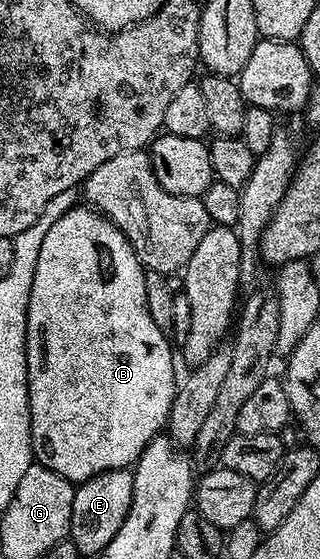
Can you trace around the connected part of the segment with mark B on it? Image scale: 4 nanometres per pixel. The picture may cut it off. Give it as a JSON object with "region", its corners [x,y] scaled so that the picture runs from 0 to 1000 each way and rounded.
{"region":[[[241,367],[194,388],[181,388],[181,395],[169,395],[169,404],[144,415],[144,426],[131,431],[131,445],[119,453],[119,474],[106,479],[106,510],[94,510],[94,553],[88,555],[88,572],[81,574],[81,624],[88,637],[81,639],[81,653],[88,655],[88,716],[94,717],[94,753],[100,755],[100,810],[116,830],[138,834],[144,839],[166,841],[169,846],[188,848],[228,868],[263,864],[281,853],[306,853],[306,846],[331,846],[356,839],[400,839],[422,830],[438,819],[438,812],[469,796],[475,785],[491,784],[516,769],[525,755],[525,741],[538,730],[544,717],[544,703],[556,691],[556,669],[538,658],[538,621],[528,601],[506,590],[494,589],[494,581],[481,581],[481,567],[469,567],[469,553],[456,553],[456,503],[450,501],[453,478],[438,472],[438,463],[425,456],[425,447],[406,438],[406,431],[388,422],[375,408],[350,399],[334,386],[316,385],[309,377],[275,367]]]}

